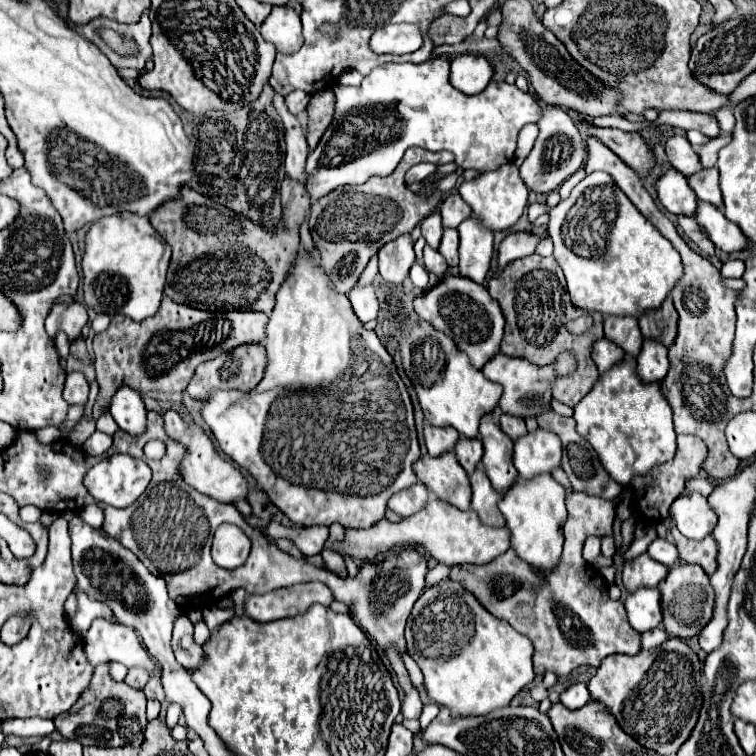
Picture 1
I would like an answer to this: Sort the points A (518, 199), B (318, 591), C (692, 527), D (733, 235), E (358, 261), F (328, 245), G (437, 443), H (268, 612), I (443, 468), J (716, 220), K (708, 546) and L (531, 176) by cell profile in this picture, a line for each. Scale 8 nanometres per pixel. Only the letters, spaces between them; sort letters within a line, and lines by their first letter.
A
B H
C
D J
E F
G
I
K
L

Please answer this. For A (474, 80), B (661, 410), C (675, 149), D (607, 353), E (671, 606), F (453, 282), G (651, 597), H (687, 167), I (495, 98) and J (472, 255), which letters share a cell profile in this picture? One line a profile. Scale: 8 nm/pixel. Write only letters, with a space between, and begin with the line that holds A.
A
B
C H
D
E
F
G
I
J

